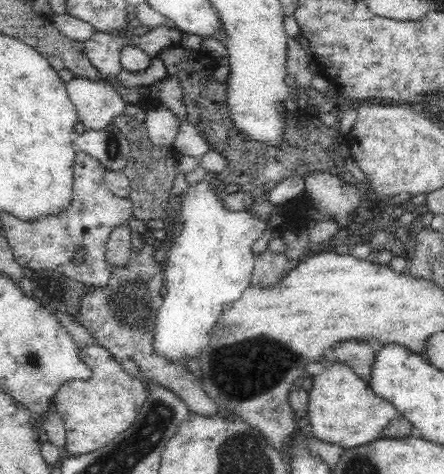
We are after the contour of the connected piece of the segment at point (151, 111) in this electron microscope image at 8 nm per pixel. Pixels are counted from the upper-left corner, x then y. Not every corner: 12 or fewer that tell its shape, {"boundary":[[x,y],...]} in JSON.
{"boundary":[[156,104],[144,121],[157,148],[172,149],[180,124],[172,109]]}

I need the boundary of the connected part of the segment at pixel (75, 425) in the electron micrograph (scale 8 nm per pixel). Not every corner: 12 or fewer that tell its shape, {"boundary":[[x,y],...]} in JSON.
{"boundary":[[80,347],[91,377],[53,396],[64,456],[132,426],[147,399],[106,347]]}

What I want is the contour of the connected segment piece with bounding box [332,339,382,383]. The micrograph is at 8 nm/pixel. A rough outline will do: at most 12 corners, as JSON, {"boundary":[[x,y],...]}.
{"boundary":[[348,340],[332,350],[364,382],[382,345]]}

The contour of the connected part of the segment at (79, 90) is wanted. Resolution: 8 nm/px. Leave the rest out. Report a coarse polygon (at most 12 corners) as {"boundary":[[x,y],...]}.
{"boundary":[[74,77],[67,93],[87,130],[100,130],[125,110],[105,82]]}

